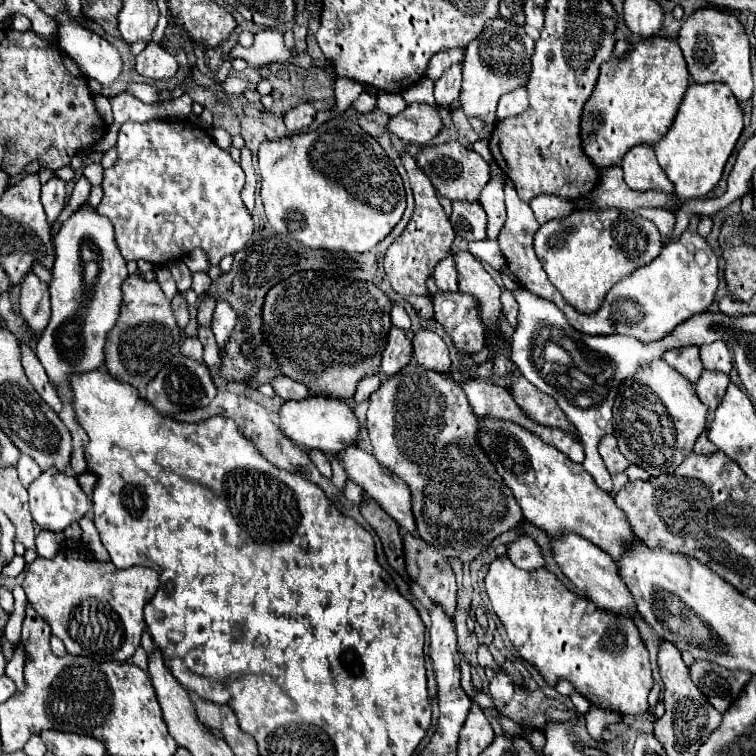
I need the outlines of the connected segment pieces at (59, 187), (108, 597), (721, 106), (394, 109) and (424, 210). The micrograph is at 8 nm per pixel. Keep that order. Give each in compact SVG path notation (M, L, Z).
M53 176L49 182L43 184L41 188L41 204L45 208L49 224L59 216L59 212L65 206L65 182L57 176Z
M63 546L51 560L35 558L23 580L27 600L51 626L53 636L65 644L69 654L103 662L125 662L139 646L145 628L143 608L159 588L159 574L143 566L119 570L111 562L99 562L87 554L87 550Z
M709 82L709 84L691 84L687 88L673 126L655 144L655 156L659 160L659 166L665 170L669 180L675 184L675 194L679 198L701 198L717 186L717 182L721 180L725 162L727 162L731 150L735 148L735 142L737 142L741 130L743 130L743 112L739 108L733 92L725 84Z
M381 90L377 96L377 110L383 110L389 116L399 114L405 106L407 106L407 102L401 98L401 94L391 94L391 92Z
M401 152L401 162L409 174L411 190L415 196L415 212L411 216L411 222L403 230L403 234L389 246L385 254L385 274L393 290L399 296L403 296L403 300L407 300L421 318L433 320L433 300L427 290L427 278L433 274L433 268L437 266L437 262L451 254L455 232L437 200L433 184L429 184L427 176L421 174L421 170L415 166L415 158L409 152Z

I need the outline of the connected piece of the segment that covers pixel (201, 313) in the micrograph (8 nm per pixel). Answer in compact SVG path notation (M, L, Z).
M205 296L205 300L201 300L201 304L197 308L197 324L199 327L211 327L213 310L215 310L213 296Z

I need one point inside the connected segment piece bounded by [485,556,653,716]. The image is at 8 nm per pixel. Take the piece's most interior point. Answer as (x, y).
(563, 635)

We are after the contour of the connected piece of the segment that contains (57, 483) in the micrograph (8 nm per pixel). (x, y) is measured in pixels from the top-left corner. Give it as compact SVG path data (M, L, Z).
M45 470L31 486L29 486L29 504L33 520L43 528L51 532L63 532L67 526L79 522L91 508L89 498L83 494L83 490L77 484L75 476L61 474L57 470Z

